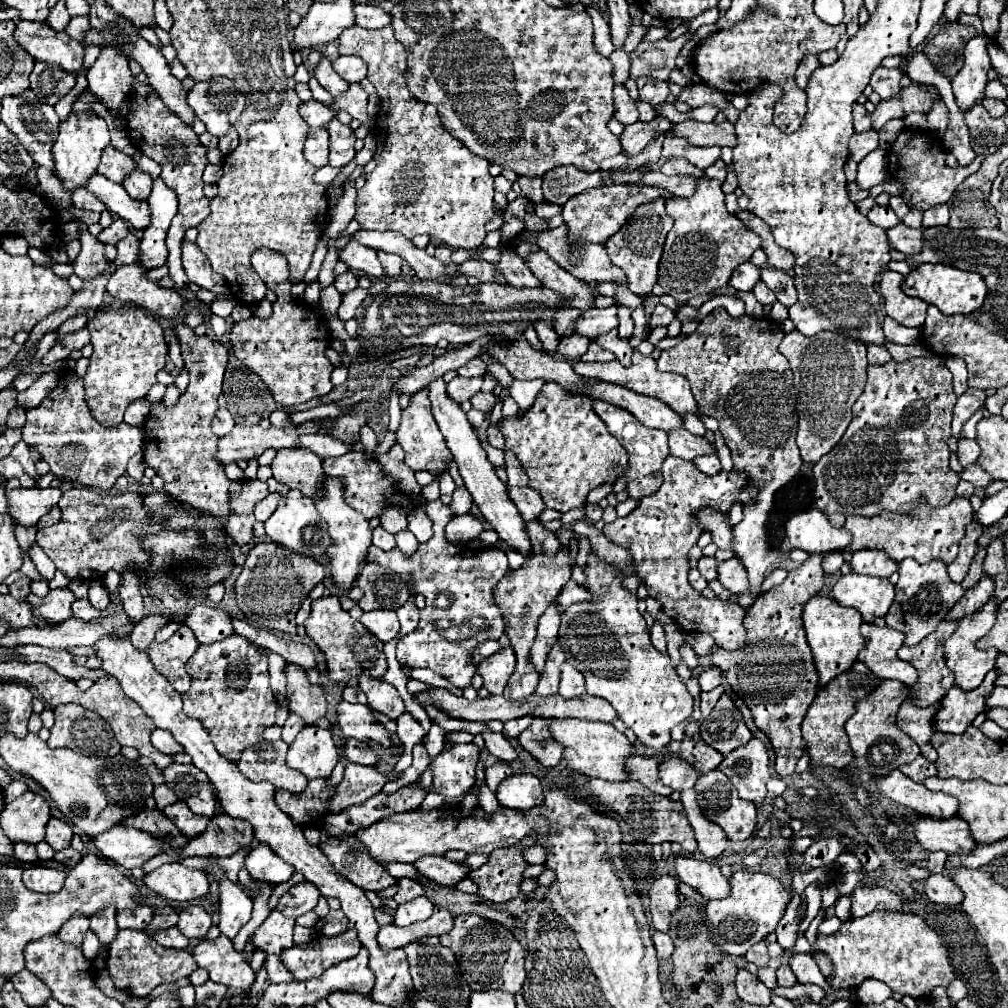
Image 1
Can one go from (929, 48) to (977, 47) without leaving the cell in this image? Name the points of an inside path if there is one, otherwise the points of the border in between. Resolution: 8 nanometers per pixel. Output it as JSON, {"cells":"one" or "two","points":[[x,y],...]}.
{"cells":"two","points":[[951,80],[964,66],[965,44],[971,38],[978,35]]}

